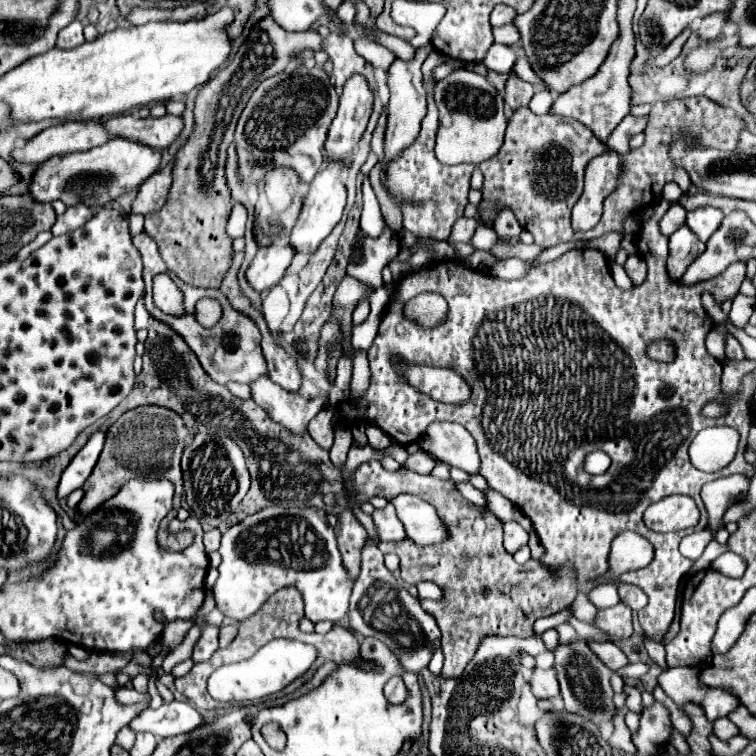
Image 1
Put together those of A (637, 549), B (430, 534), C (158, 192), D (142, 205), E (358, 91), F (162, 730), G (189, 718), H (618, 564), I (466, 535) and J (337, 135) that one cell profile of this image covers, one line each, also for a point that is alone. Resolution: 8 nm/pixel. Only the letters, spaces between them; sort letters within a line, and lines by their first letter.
A H
B
C D
E J
F G
I

